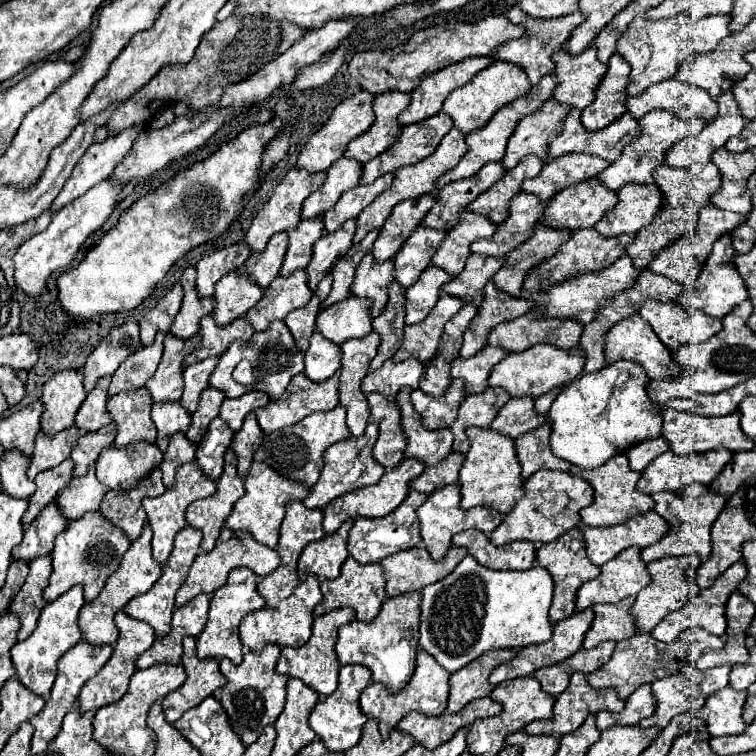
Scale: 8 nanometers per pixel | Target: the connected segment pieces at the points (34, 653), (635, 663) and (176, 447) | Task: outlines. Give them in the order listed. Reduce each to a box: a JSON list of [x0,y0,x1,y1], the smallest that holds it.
[[12,586,86,698],[588,628,724,700],[160,434,196,488]]

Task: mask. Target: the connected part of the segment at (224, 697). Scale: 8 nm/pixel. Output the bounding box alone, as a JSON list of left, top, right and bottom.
[214,646,288,746]

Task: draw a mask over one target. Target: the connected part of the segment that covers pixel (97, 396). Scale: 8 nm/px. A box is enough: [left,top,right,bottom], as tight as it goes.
[76,376,110,432]

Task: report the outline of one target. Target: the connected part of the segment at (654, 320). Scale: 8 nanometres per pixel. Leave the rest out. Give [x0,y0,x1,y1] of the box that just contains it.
[640,300,722,350]

